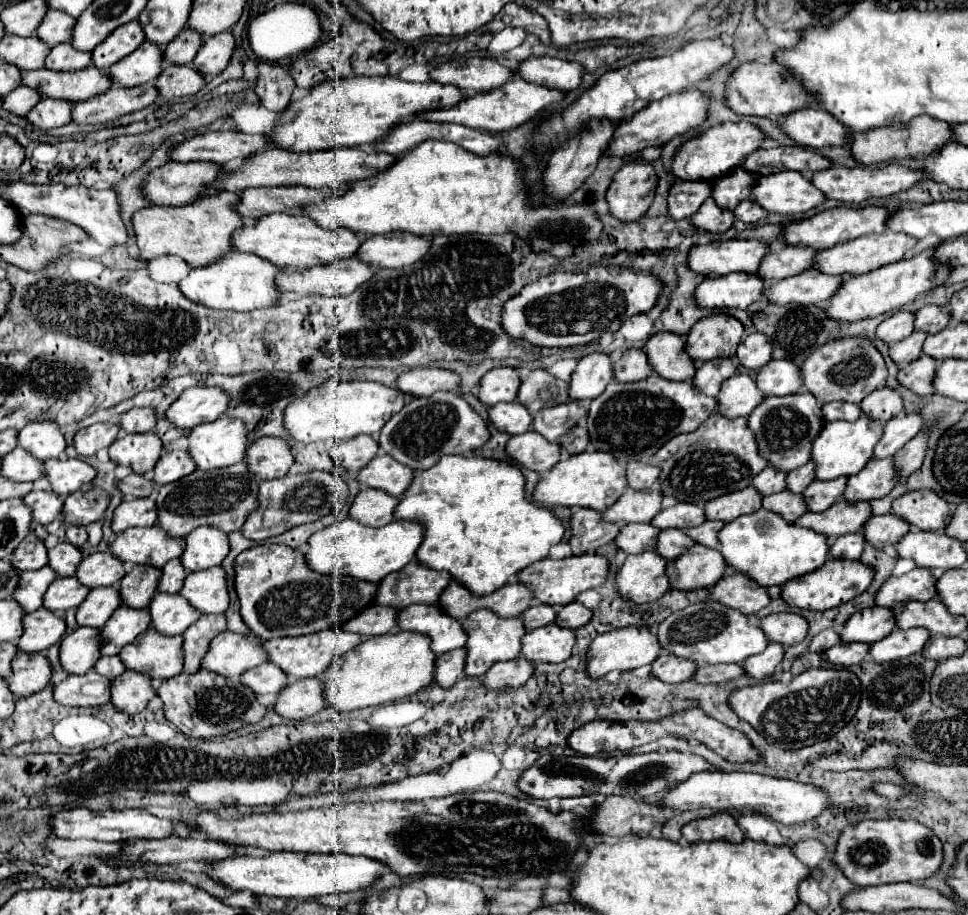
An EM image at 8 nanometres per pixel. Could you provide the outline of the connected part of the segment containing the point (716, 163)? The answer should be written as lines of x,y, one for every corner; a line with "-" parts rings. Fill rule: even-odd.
747,121
739,123
721,123
705,129
701,135
685,141
673,155
671,173
681,181
707,181
725,175
727,171
741,165
741,161
759,147
763,141
763,133

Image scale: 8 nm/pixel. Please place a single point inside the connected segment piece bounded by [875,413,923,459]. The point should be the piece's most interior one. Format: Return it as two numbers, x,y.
900,429

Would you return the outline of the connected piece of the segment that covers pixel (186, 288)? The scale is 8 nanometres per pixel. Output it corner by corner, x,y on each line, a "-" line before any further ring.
232,249
228,254
209,263
205,267
191,269
185,279
179,281
179,289
183,295
195,303
201,303
211,309
231,309
231,311
251,311
275,305
279,299
279,291
275,287
277,267
259,259
257,255
241,255

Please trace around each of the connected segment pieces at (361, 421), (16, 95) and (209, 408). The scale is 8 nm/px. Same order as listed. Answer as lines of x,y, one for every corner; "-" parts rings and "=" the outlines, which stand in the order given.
327,379
323,385
315,387
291,403
285,411
285,427
289,435
297,441
311,443
311,441
347,441
355,435
369,433
375,435
381,431
383,423
391,419
391,415
399,413
405,407
405,393
395,387
387,387
381,383
371,381
337,381
=
21,85
17,87
15,91
11,91
9,95
3,97
3,107
13,111
15,115
27,115
35,103
39,103
43,99
43,95
39,95
39,91
35,91
33,87
27,87
27,85
=
191,387
169,407
167,417
179,429
211,423
227,413
231,397
219,387

